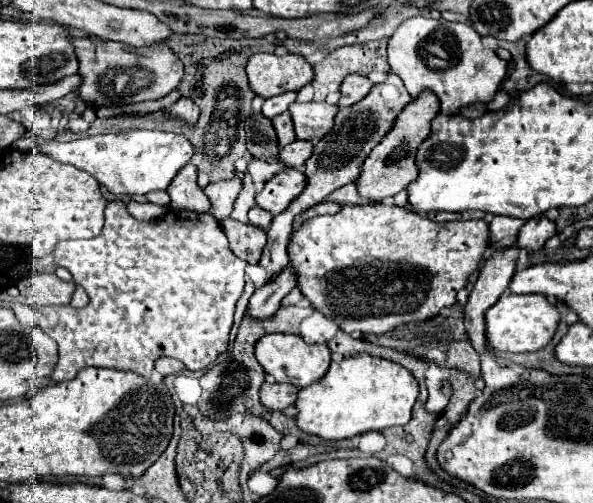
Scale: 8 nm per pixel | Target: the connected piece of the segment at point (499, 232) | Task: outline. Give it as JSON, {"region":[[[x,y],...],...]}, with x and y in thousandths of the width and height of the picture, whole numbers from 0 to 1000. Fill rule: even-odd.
{"region":[[[830,431],[826,435],[826,455],[830,455],[830,475],[843,479],[853,467],[870,471],[877,451],[887,443],[887,435],[857,435],[857,431]]]}

